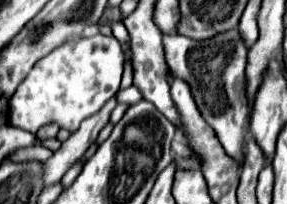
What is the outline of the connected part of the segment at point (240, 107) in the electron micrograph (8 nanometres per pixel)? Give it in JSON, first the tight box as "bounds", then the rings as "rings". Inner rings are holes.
{"bounds":[163,30,249,158],"rings":[[[231,30],[223,36],[215,36],[215,40],[195,42],[187,40],[179,34],[163,34],[165,60],[175,72],[175,76],[187,80],[191,84],[191,92],[195,96],[197,108],[211,128],[217,132],[219,142],[225,152],[233,158],[243,156],[243,140],[249,128],[249,108],[245,96],[245,64],[247,64],[247,48],[243,48],[243,40],[239,40],[239,32]]]}

